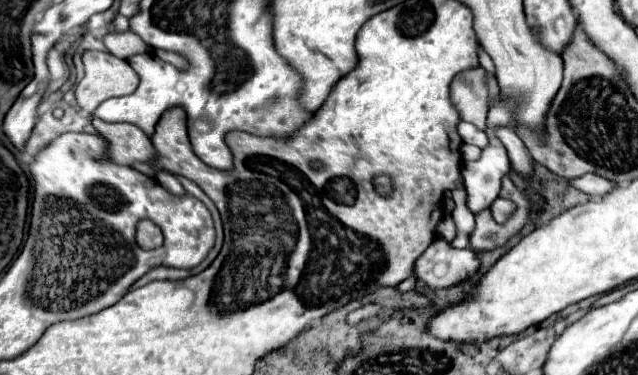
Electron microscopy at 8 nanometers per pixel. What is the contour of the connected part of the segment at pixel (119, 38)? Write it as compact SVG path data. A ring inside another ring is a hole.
M131 30L111 32L104 36L103 43L109 53L121 59L128 59L135 54L142 54L145 50L149 50L147 44L141 38L137 38L137 34L133 34Z

